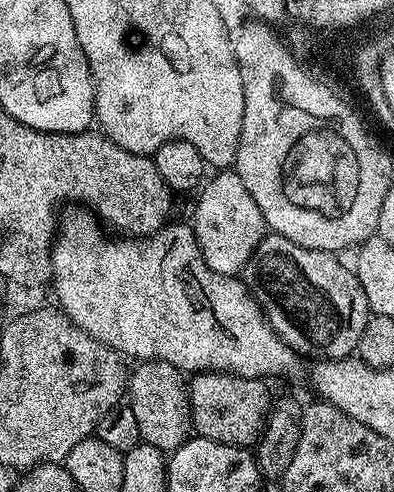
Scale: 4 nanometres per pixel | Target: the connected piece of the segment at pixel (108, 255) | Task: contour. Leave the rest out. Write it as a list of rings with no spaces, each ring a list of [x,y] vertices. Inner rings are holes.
[[[164,224],[155,233],[148,234],[146,237],[106,238],[103,235],[104,232],[102,225],[83,226],[83,230],[79,230],[79,226],[75,226],[75,230],[67,230],[67,238],[63,238],[63,242],[55,242],[51,247],[53,287],[55,286],[55,294],[59,297],[57,306],[69,316],[69,320],[73,320],[73,324],[77,324],[77,328],[81,328],[81,332],[89,332],[89,336],[93,336],[93,340],[101,340],[101,344],[113,348],[124,359],[135,358],[134,360],[145,362],[168,362],[181,372],[188,372],[187,370],[191,370],[190,372],[218,372],[220,374],[236,374],[242,378],[272,380],[271,378],[277,377],[278,374],[287,374],[294,368],[294,352],[279,339],[278,332],[271,327],[270,320],[263,315],[258,300],[247,291],[246,284],[241,280],[242,277],[213,272],[213,268],[209,268],[209,264],[205,264],[199,241],[196,240],[194,229],[190,225],[170,226],[170,224]]]

